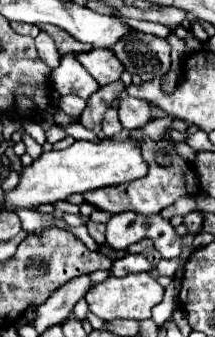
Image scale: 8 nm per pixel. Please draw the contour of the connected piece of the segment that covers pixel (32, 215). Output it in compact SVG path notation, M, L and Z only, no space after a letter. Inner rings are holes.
M21 209L21 213L17 213L21 223L23 223L23 229L25 231L35 231L39 227L45 227L49 223L55 221L53 215L47 215L47 213L39 213L39 211L29 211L29 209Z

